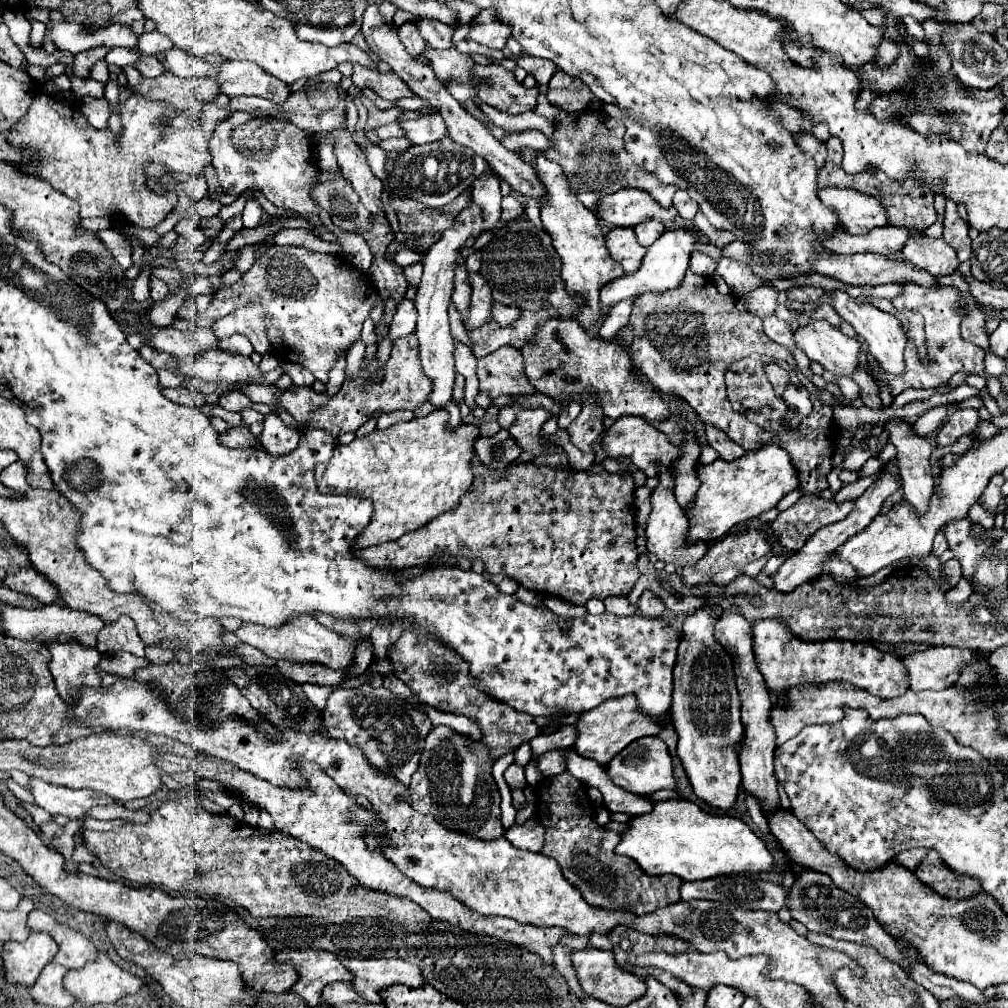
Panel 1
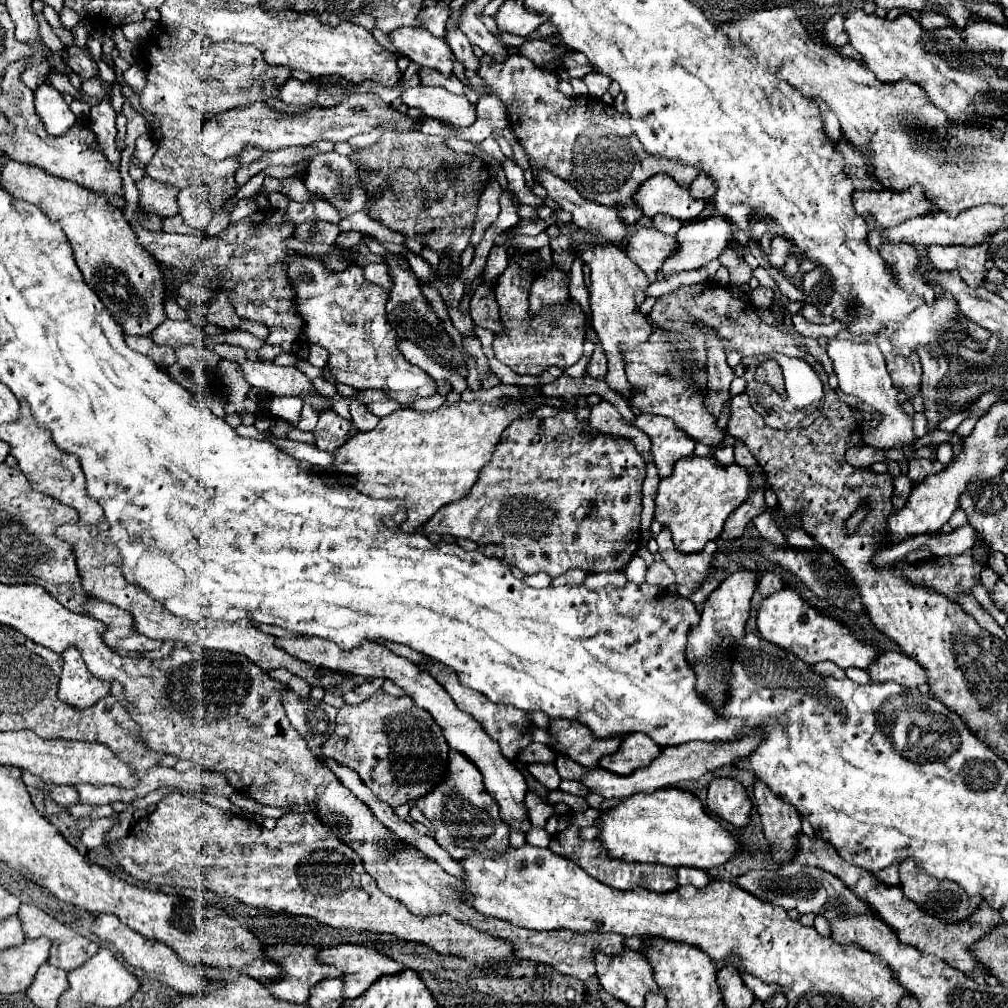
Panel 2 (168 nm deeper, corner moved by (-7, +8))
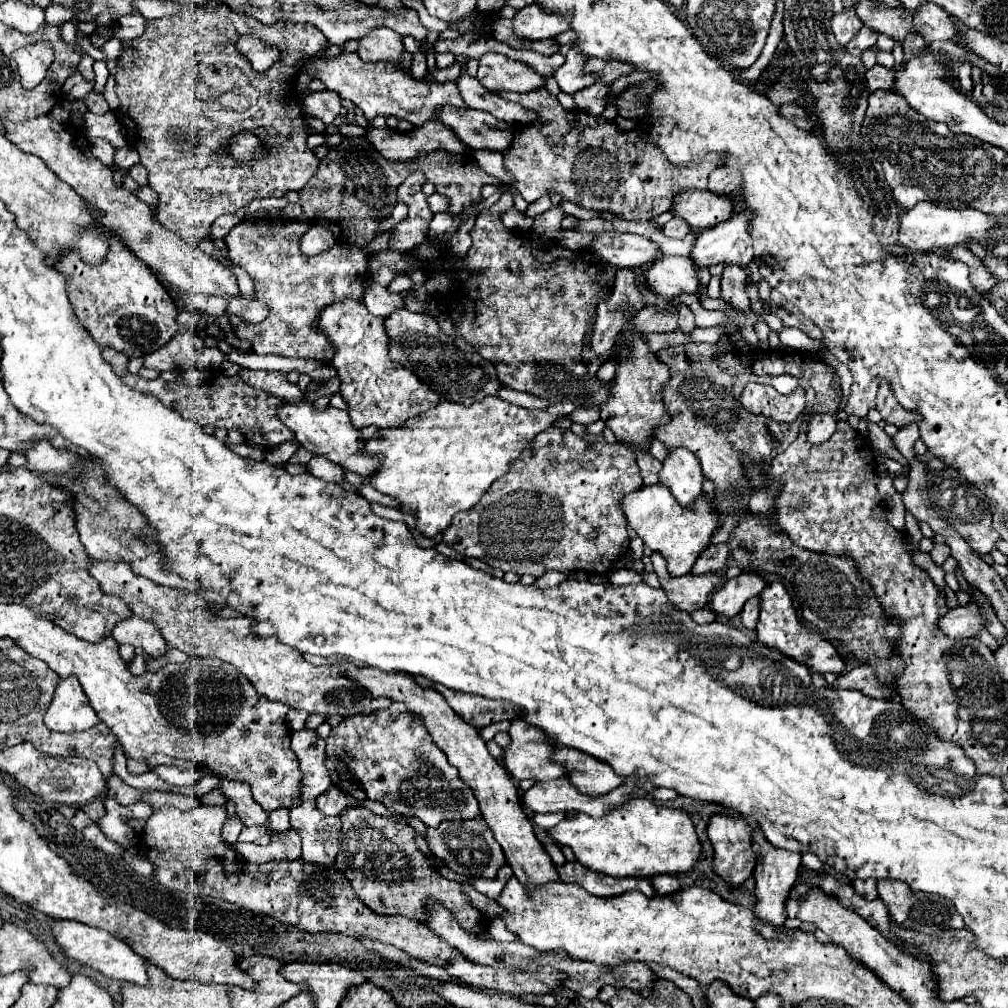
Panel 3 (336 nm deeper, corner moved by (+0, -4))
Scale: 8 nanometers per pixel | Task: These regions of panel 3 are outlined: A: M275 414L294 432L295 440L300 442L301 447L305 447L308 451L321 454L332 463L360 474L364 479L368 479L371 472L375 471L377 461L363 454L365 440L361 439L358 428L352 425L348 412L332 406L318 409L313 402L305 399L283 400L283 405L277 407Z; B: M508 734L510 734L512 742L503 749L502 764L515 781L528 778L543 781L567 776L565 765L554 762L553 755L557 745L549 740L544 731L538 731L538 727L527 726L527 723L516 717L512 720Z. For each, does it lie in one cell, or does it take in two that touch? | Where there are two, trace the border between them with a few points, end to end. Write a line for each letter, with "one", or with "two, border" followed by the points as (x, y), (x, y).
A: one
B: one

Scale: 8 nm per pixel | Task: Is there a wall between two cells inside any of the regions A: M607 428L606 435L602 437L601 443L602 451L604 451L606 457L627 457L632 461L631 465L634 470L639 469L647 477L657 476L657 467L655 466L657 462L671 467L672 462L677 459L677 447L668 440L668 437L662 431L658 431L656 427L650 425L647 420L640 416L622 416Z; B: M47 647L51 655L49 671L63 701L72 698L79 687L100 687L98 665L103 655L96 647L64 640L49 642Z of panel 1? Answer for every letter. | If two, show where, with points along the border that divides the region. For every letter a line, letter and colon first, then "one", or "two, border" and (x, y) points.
A: one
B: one

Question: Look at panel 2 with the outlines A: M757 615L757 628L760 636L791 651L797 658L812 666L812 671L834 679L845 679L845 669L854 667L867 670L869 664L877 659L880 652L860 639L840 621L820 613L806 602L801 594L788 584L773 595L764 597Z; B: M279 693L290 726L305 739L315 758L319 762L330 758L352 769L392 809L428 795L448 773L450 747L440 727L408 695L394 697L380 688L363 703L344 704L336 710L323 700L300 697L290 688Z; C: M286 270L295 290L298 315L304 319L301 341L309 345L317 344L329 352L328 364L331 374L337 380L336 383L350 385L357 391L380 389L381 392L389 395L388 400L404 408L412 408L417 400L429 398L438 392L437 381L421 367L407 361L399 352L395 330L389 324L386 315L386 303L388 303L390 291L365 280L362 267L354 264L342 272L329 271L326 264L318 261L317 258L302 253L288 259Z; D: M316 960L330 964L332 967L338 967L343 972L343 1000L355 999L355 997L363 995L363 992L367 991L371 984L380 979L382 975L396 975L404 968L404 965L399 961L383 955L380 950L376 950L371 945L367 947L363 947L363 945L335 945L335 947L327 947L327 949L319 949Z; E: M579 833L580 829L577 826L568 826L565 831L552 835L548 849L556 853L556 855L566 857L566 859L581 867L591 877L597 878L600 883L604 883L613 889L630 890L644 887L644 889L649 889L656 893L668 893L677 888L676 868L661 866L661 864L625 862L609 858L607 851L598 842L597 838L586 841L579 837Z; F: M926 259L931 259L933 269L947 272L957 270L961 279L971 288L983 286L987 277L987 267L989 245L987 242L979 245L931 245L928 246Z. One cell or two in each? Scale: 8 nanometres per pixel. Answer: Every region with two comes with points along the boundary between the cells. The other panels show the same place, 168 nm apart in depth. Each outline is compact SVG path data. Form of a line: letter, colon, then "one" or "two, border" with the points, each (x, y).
A: two, border (812, 666), (816, 662), (828, 660), (834, 662), (843, 670)
B: two, border (338, 710), (335, 715), (335, 726), (321, 747), (321, 752), (326, 757)
C: one
D: one
E: one
F: one

